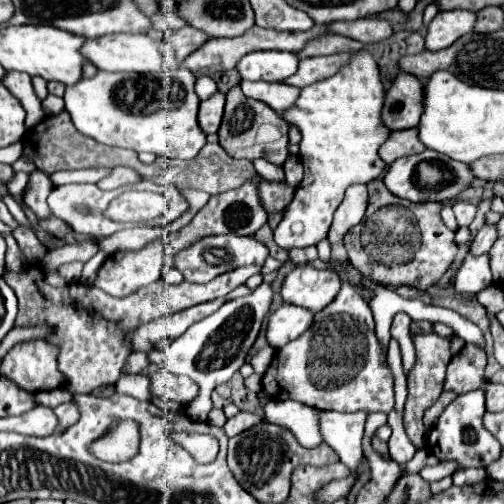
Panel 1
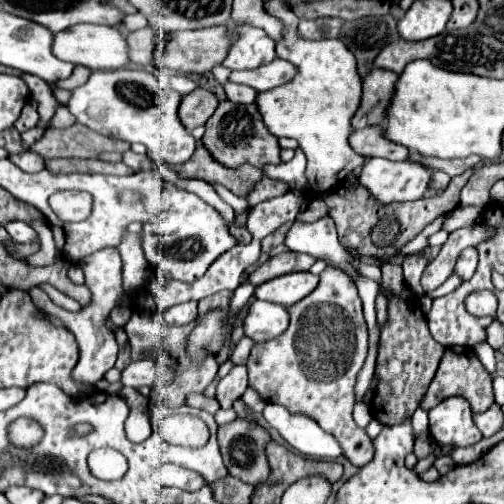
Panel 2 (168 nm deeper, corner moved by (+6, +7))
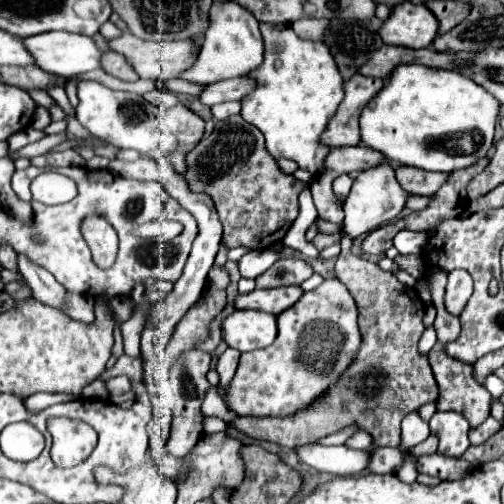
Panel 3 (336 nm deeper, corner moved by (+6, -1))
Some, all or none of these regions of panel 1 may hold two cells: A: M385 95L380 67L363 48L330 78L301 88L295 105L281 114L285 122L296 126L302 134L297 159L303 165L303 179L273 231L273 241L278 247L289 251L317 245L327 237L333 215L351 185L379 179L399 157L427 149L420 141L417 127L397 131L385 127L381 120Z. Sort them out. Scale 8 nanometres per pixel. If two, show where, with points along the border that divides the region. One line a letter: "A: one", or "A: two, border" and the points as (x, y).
A: two, border (391, 131), (378, 150), (378, 154), (386, 166)

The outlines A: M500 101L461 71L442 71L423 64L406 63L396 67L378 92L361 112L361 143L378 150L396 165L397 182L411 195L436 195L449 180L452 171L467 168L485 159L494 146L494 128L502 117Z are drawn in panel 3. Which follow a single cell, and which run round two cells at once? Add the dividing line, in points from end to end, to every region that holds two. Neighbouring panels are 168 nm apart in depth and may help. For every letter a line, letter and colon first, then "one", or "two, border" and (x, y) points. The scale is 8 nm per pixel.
A: two, border (395, 164), (413, 165), (426, 170), (446, 171), (448, 173)

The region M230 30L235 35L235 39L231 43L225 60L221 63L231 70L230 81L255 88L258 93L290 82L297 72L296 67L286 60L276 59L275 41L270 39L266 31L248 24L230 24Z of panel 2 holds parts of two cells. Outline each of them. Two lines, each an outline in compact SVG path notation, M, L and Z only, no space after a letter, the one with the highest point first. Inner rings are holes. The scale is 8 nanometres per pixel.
M230 24L235 35L229 52L221 65L231 71L258 68L276 59L275 41L270 39L266 31L248 24Z
M275 59L270 61L269 64L262 64L258 68L231 71L229 79L235 84L255 88L259 93L287 84L296 72L296 67L290 62Z

